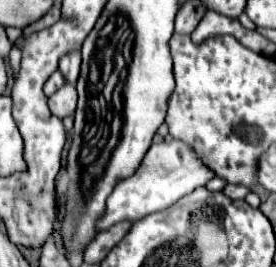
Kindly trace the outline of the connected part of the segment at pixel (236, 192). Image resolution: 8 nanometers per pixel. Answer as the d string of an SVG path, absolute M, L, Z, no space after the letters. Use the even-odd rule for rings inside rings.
M227 184L225 190L223 190L223 194L229 196L231 200L241 200L241 198L245 198L249 192L251 192L251 190L249 190L247 186L233 186L233 184Z

